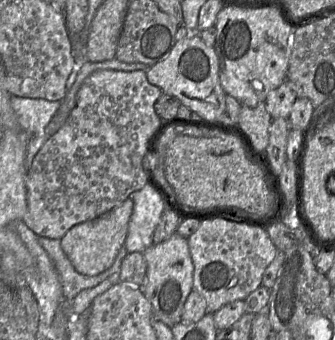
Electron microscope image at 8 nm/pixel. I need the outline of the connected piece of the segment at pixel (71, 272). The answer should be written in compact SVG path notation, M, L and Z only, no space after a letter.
M38 236L38 241L47 252L52 261L61 282L62 292L68 301L71 301L78 293L92 288L113 274L120 274L121 265L127 250L122 247L117 254L113 264L100 274L89 276L79 273L67 258L61 248L59 239L51 239Z

